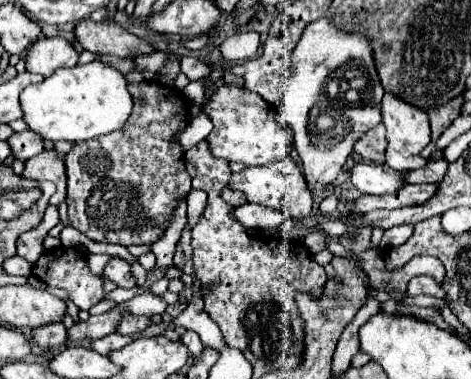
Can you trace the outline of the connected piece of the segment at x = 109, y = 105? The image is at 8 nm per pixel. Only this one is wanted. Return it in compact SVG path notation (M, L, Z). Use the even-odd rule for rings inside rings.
M91 61L83 67L77 65L73 69L57 69L45 81L29 85L19 101L27 129L37 133L43 141L53 143L79 143L117 131L125 125L133 107L125 75L101 61Z

